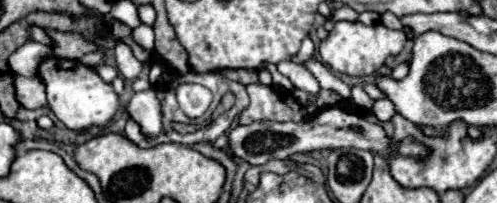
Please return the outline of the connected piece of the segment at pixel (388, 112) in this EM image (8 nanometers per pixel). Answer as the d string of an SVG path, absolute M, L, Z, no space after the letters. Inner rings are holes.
M376 99L374 105L372 105L372 113L380 119L380 121L388 121L396 111L394 111L394 105L388 101L388 99Z

